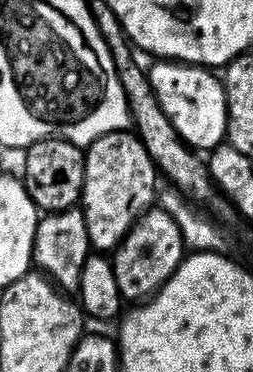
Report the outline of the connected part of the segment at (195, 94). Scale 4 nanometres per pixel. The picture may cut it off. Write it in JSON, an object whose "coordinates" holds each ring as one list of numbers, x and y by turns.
{"coordinates":[[154,61,154,64,149,64,148,74,160,109,164,109,168,121,172,121,176,133,186,146,195,149,203,149,202,147,213,149,226,139,226,88,223,80,219,76,218,79,214,76,217,74,211,68,200,67,196,63]]}

